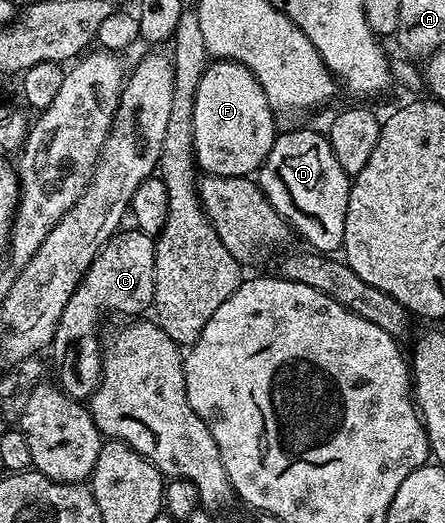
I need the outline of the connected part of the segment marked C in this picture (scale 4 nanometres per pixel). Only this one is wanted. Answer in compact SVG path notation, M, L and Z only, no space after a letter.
M125 227L95 255L91 267L79 287L67 299L59 327L55 327L51 354L57 368L56 384L69 397L84 402L92 397L101 382L103 341L97 338L97 324L104 313L122 313L133 319L153 304L155 291L155 251L157 243L135 227Z

